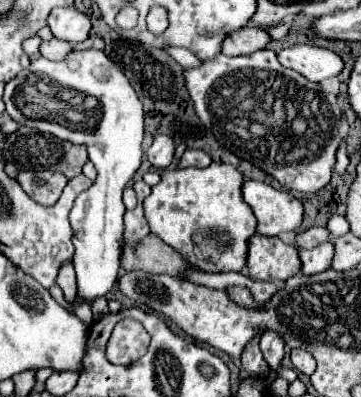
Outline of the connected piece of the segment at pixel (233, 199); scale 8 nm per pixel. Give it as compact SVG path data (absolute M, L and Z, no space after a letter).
M210 163L204 169L188 167L164 171L162 181L144 199L150 231L182 253L196 269L208 273L242 271L248 241L256 233L256 217L242 197L244 175L236 165Z

